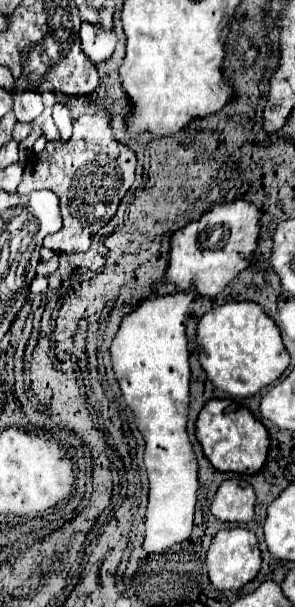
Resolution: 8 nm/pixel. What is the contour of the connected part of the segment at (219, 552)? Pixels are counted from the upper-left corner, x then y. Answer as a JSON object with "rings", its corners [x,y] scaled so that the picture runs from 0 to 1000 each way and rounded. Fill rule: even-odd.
{"rings":[[[824,868],[742,875],[702,908],[702,937],[708,937],[708,954],[736,970],[803,974],[831,967],[844,957],[858,957],[885,937],[885,908],[864,878]]]}

